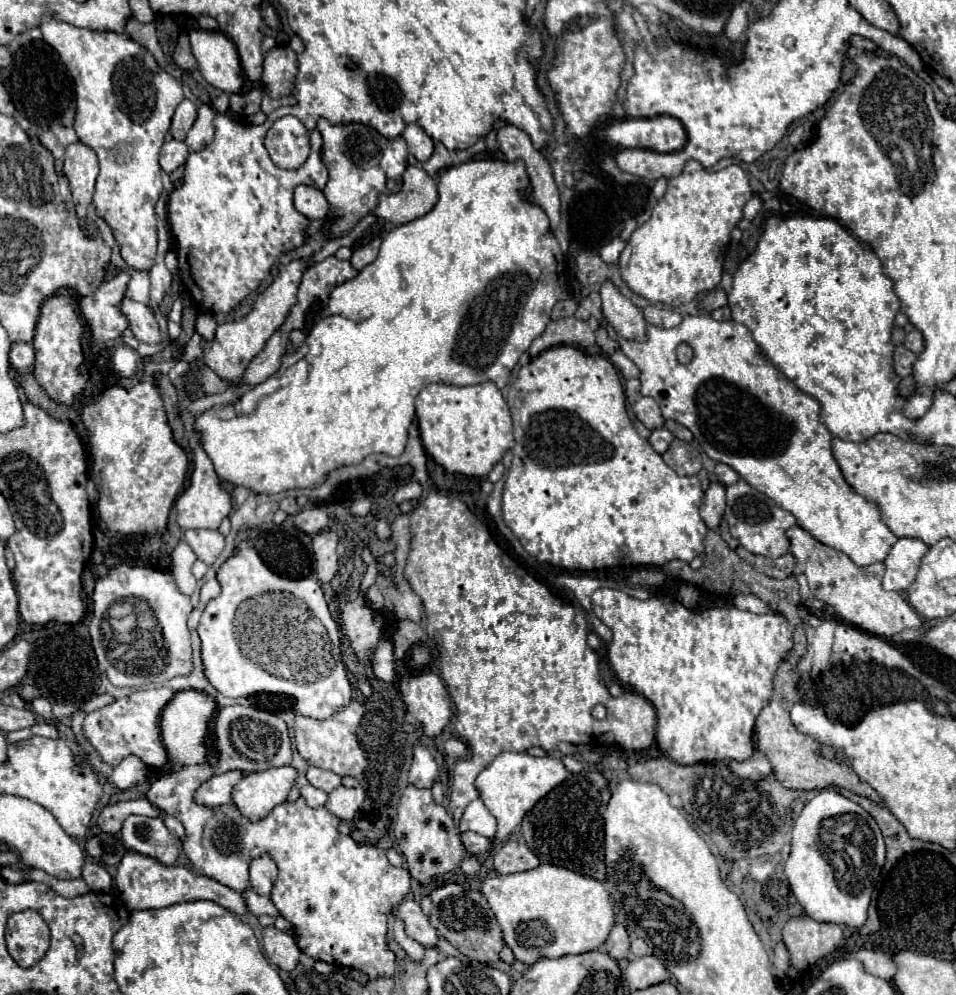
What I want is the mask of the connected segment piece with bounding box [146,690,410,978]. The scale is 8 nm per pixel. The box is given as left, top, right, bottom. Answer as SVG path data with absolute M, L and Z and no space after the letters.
M196 690L178 692L168 702L168 706L162 712L160 728L162 728L164 746L170 756L172 772L160 776L150 786L150 792L146 794L146 798L158 808L162 808L164 814L178 818L184 824L186 834L188 834L188 838L184 840L184 852L188 854L194 868L200 874L214 878L220 884L236 892L244 892L248 888L250 860L268 852L276 860L276 866L278 866L278 878L272 890L274 906L278 908L280 916L284 916L292 924L294 938L304 954L308 954L314 960L322 960L334 966L362 970L370 978L392 976L396 962L394 962L394 952L390 952L386 944L386 924L388 924L388 914L410 892L408 870L404 866L400 868L392 866L384 850L376 846L358 846L350 836L340 834L338 832L340 820L334 814L330 814L326 808L310 808L306 806L302 798L298 798L296 802L278 804L266 818L258 822L246 820L232 804L220 806L220 808L198 806L192 796L196 788L214 774L214 766L208 764L210 750L204 744L208 736L208 722L214 716L214 712L216 712L216 702L204 692L196 692Z

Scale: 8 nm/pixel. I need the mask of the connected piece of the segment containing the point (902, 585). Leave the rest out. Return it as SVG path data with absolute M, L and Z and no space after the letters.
M900 538L890 554L884 560L886 574L882 580L884 590L904 592L916 578L920 570L920 562L924 554L928 552L928 546L918 538Z

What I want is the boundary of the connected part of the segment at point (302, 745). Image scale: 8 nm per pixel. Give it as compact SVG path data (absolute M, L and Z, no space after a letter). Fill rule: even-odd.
M352 700L346 708L336 712L328 720L314 720L296 712L294 718L294 742L298 754L310 764L322 770L330 770L338 776L360 776L366 768L364 752L356 740L356 728L364 716L364 708L358 700Z

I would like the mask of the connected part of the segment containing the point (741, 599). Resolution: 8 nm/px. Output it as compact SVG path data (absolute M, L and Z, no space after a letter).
M738 594L732 598L732 604L740 610L752 610L754 614L768 614L768 612L774 612L774 614L780 614L776 610L772 610L766 602L762 602L758 596L754 594Z

